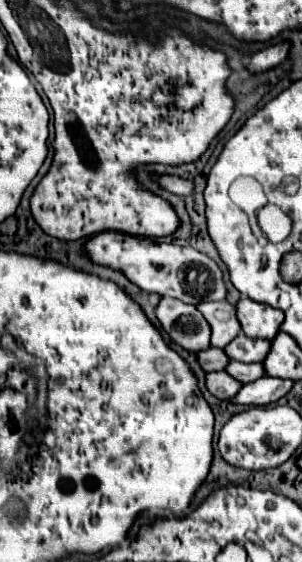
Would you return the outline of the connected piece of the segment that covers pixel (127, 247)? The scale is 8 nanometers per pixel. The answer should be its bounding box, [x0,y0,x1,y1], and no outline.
[86,231,228,305]

